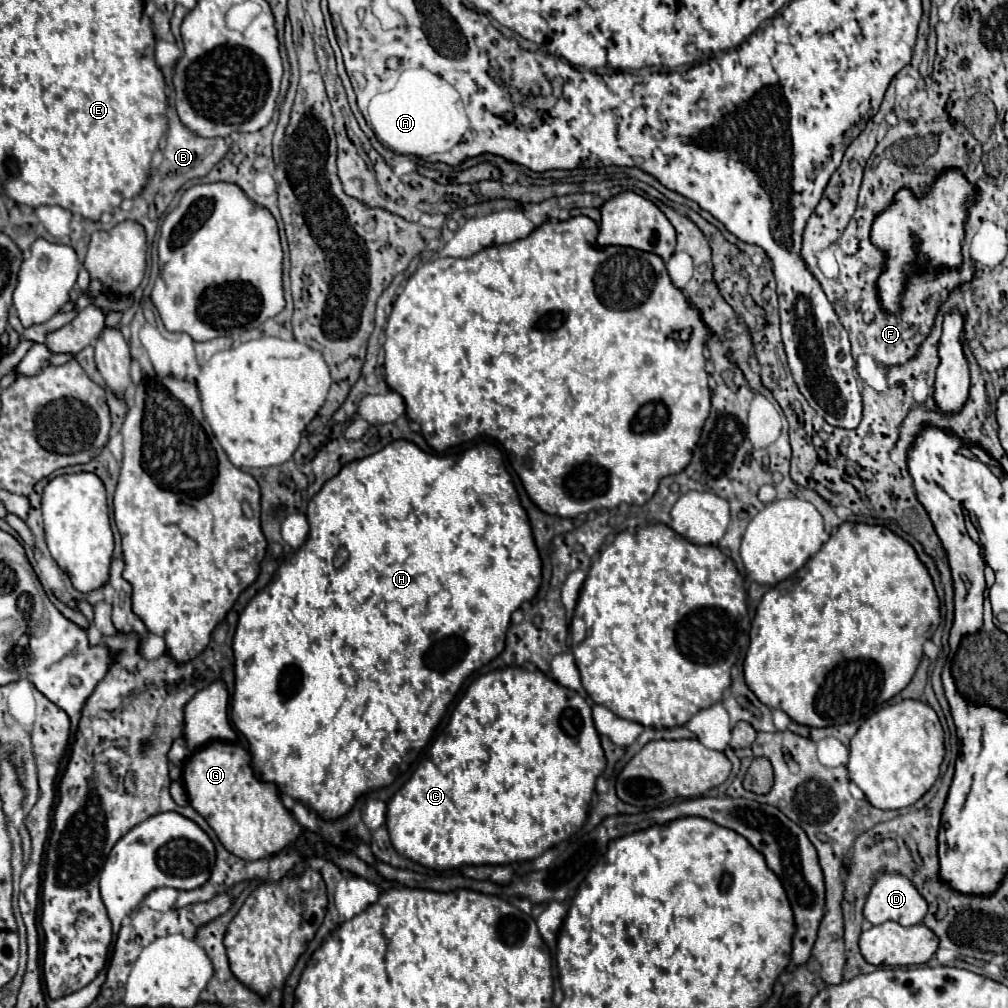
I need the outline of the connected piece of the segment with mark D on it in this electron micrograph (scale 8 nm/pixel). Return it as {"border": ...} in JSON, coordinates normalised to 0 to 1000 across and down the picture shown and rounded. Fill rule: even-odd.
{"border":[[[896,867],[872,869],[858,895],[858,911],[864,917],[876,917],[880,913],[886,913],[894,919],[906,919],[914,917],[918,907],[918,891]]]}

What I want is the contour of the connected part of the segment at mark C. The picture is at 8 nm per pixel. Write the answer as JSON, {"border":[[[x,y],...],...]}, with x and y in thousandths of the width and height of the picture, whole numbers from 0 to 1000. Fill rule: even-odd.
{"border":[[[515,661],[488,665],[477,669],[473,675],[467,677],[461,690],[449,704],[443,720],[428,738],[426,754],[418,756],[410,766],[410,770],[388,792],[384,800],[384,823],[388,829],[388,837],[398,849],[428,863],[445,863],[445,861],[457,861],[457,859],[493,859],[529,853],[537,849],[541,843],[568,829],[578,819],[584,806],[586,790],[590,786],[590,774],[592,770],[598,768],[598,764],[600,764],[600,748],[596,742],[594,728],[588,720],[586,700],[580,696],[578,690],[574,690],[570,685],[555,681],[549,673],[545,673],[537,665],[523,665]]]}

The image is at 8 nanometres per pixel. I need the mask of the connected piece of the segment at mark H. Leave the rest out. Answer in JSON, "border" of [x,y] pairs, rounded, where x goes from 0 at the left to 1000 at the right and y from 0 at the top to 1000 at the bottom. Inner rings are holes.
{"border":[[[390,437],[380,446],[342,460],[332,474],[324,476],[316,490],[309,494],[305,516],[309,528],[303,542],[291,556],[275,563],[271,575],[245,599],[237,613],[231,633],[233,688],[229,710],[235,724],[247,734],[255,770],[273,776],[279,786],[299,794],[322,813],[328,813],[344,808],[354,792],[388,778],[392,772],[390,762],[404,748],[414,748],[422,742],[459,677],[499,647],[507,609],[535,585],[537,554],[525,514],[499,462],[497,446],[485,438],[465,444],[461,450],[426,450],[406,437]],[[338,542],[344,544],[346,554],[338,563],[332,563],[330,554]]]}

